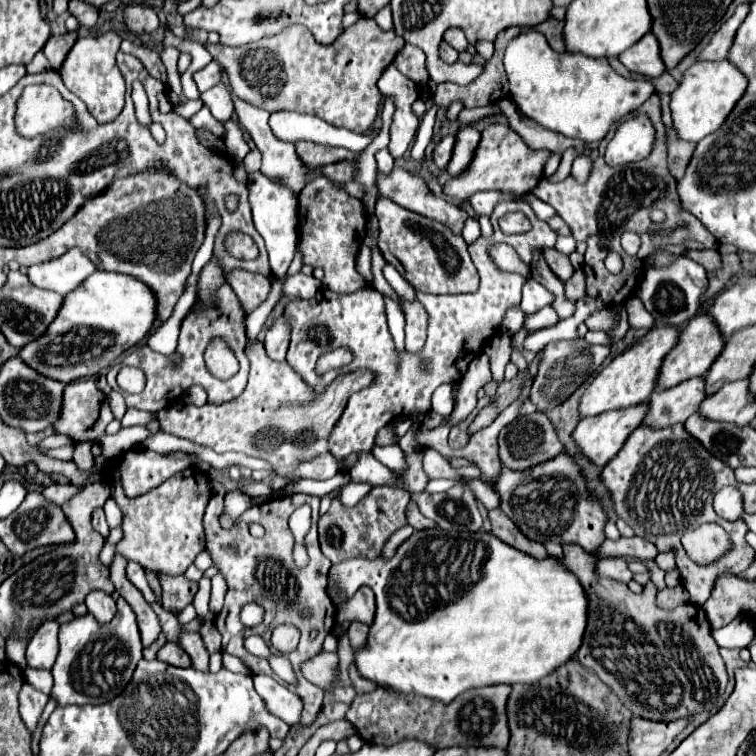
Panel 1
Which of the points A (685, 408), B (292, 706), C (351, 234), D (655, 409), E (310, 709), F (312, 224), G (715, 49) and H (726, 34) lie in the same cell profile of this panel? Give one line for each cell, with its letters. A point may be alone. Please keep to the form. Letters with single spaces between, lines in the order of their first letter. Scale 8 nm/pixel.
A D
B
C F
E
G H

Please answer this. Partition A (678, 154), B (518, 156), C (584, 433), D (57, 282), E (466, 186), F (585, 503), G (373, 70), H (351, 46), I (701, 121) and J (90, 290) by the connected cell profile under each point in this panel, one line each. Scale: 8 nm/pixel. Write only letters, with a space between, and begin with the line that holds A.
A
B E
C
D
F
G H
I
J

